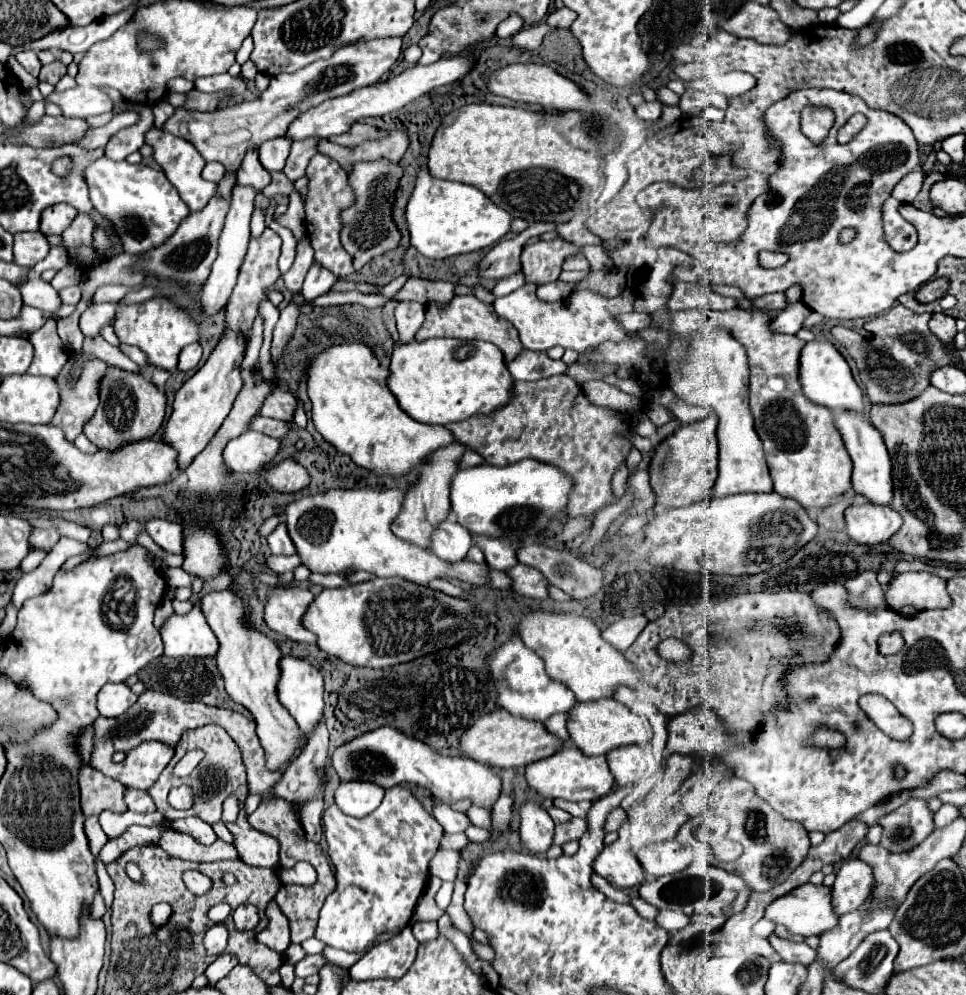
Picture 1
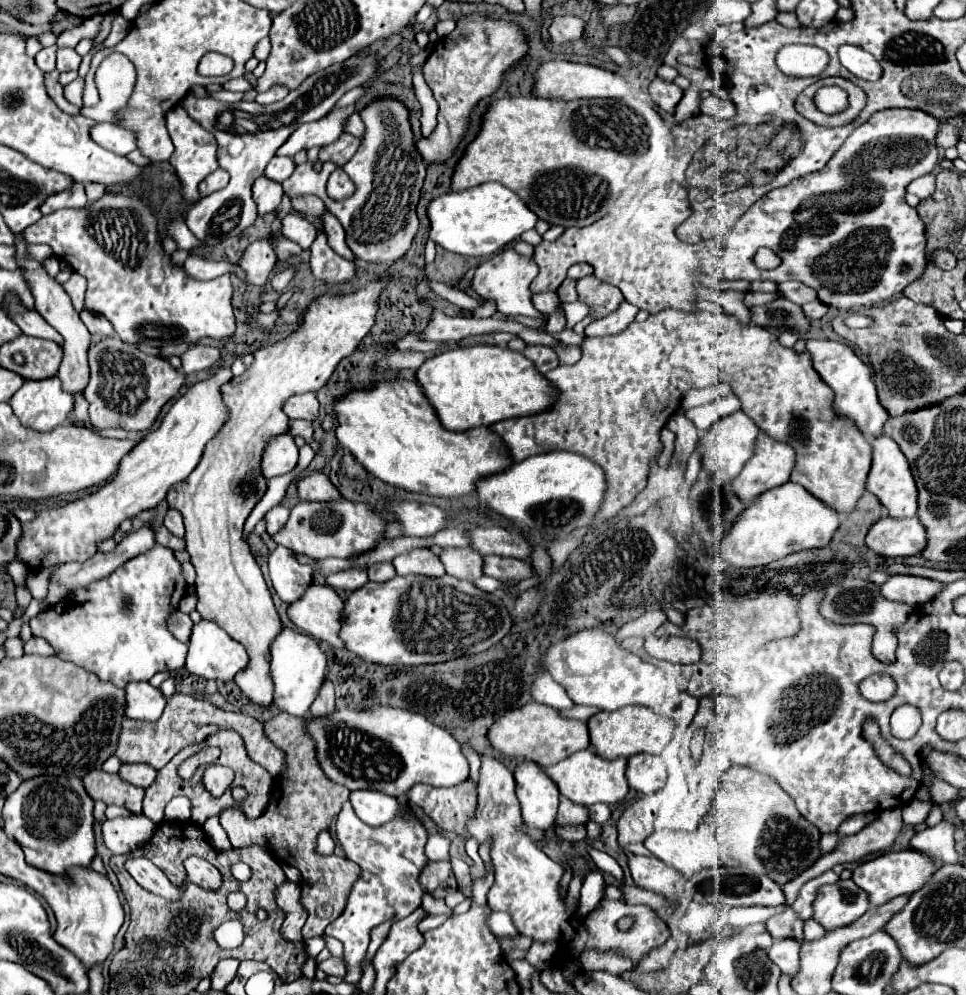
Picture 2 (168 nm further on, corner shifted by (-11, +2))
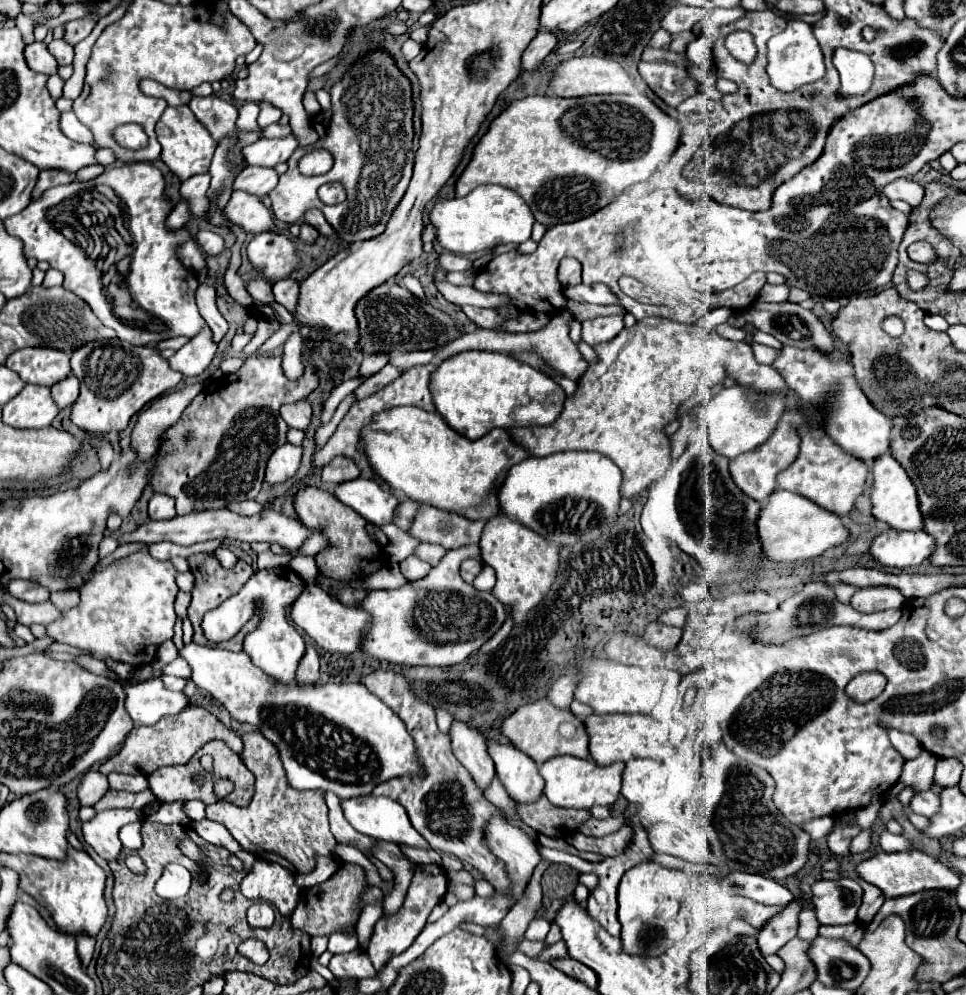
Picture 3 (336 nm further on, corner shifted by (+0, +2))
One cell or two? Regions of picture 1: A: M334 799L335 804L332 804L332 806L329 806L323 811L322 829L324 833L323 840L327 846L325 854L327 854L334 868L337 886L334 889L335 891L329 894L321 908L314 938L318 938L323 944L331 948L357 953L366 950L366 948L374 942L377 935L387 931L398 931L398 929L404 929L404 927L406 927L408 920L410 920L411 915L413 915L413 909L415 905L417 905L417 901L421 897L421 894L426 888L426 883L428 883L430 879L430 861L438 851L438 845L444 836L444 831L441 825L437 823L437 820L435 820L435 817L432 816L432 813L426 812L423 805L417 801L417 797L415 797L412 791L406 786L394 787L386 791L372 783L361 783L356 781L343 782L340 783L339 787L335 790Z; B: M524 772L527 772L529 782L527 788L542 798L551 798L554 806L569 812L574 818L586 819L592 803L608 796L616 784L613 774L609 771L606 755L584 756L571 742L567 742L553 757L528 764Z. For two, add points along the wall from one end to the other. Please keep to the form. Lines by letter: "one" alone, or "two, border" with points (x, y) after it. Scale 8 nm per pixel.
A: two, border (385, 790), (378, 806), (362, 817), (352, 817), (343, 812), (335, 802)
B: two, border (552, 800), (554, 798), (562, 798), (569, 801), (587, 800), (592, 802)

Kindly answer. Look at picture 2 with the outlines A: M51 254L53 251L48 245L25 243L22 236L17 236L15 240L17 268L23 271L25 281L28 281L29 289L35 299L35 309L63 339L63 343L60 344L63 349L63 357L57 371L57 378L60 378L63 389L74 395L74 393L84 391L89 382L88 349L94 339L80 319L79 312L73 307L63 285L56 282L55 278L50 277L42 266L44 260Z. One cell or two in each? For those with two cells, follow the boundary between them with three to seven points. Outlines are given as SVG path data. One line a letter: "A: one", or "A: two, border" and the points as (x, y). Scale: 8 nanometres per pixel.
A: two, border (26, 243), (26, 253), (41, 263)

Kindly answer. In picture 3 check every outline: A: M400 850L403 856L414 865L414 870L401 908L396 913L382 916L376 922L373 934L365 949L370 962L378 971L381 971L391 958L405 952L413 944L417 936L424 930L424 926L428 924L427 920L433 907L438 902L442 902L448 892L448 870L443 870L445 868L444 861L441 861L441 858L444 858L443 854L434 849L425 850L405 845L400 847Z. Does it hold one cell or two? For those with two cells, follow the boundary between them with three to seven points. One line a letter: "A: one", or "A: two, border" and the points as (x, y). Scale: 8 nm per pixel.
A: two, border (414, 865), (428, 863), (442, 865)

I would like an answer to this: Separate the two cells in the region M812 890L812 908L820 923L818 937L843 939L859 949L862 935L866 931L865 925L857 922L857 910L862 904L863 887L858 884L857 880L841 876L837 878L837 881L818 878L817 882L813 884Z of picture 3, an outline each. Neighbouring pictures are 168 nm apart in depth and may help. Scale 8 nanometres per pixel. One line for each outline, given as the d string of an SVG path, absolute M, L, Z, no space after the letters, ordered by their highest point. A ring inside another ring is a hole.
M842 876L837 878L837 881L818 878L817 882L813 884L812 890L812 908L820 925L849 925L858 920L857 910L862 904L861 897L864 891L857 880Z
M857 921L849 925L820 925L818 937L843 939L849 941L849 944L852 944L856 949L859 949L859 944L865 931L865 925Z

